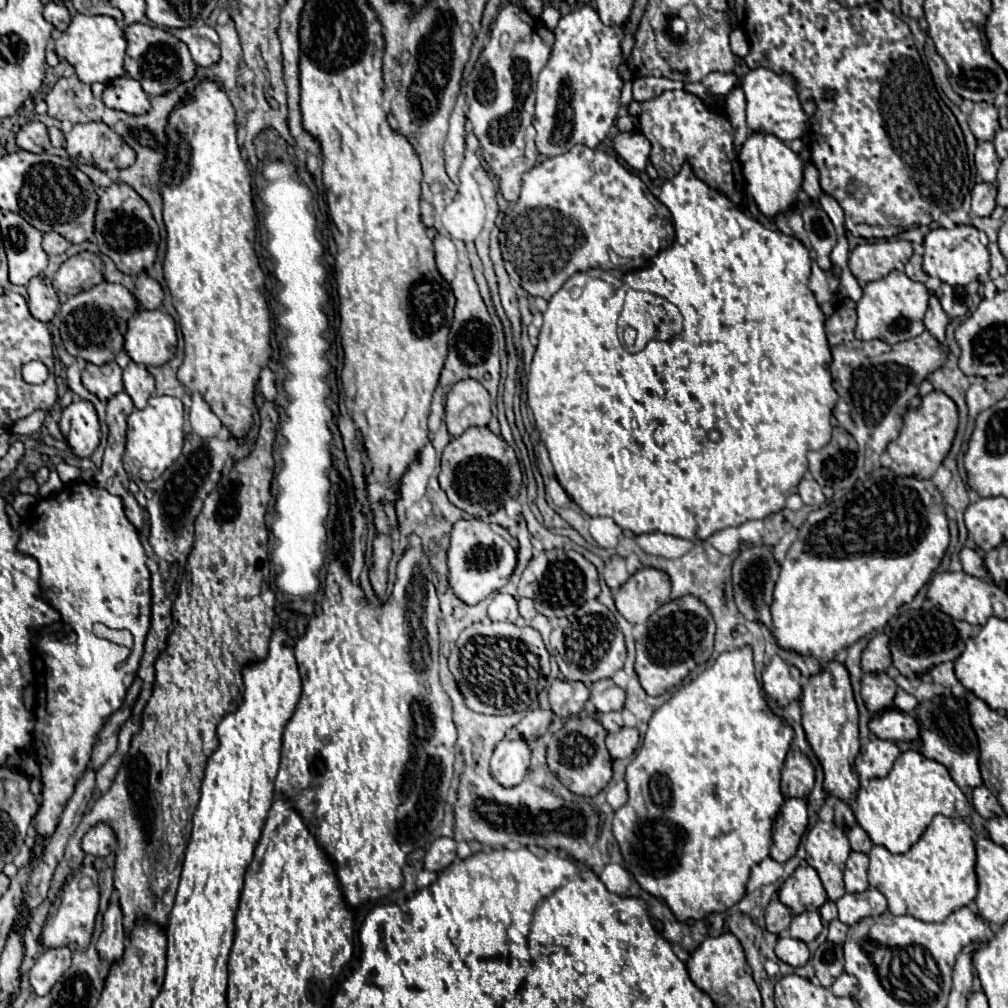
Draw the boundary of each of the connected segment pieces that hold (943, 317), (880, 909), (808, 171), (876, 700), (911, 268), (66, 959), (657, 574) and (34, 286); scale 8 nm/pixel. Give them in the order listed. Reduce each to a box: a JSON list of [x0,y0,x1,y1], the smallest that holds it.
[[924,295,948,343],[838,887,886,925],[802,163,822,202],[862,673,898,713],[906,255,928,283],[30,949,70,995],[614,567,672,623],[26,275,58,323]]

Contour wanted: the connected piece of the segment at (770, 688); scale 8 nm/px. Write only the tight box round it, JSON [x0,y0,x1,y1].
[762,655,802,705]

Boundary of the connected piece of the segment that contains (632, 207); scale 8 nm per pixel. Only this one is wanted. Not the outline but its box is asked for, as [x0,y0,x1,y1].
[500,145,676,299]

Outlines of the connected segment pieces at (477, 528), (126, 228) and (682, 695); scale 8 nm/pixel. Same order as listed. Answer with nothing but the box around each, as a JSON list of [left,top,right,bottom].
[[448,519,518,605],[94,183,160,275],[614,647,794,921]]

